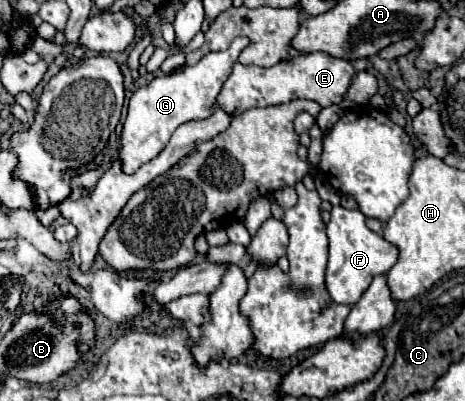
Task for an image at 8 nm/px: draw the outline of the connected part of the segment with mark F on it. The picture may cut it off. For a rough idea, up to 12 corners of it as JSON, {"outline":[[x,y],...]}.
{"outline":[[332,206],[326,286],[356,304],[398,248],[360,210]]}

